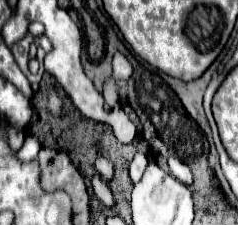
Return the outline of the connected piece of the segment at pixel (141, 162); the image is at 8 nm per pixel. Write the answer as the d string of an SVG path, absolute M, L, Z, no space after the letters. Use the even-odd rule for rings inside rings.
M137 153L137 155L135 155L135 159L133 159L133 161L131 161L131 165L129 165L129 173L131 173L133 183L141 181L141 177L143 177L145 169L147 169L147 155Z

